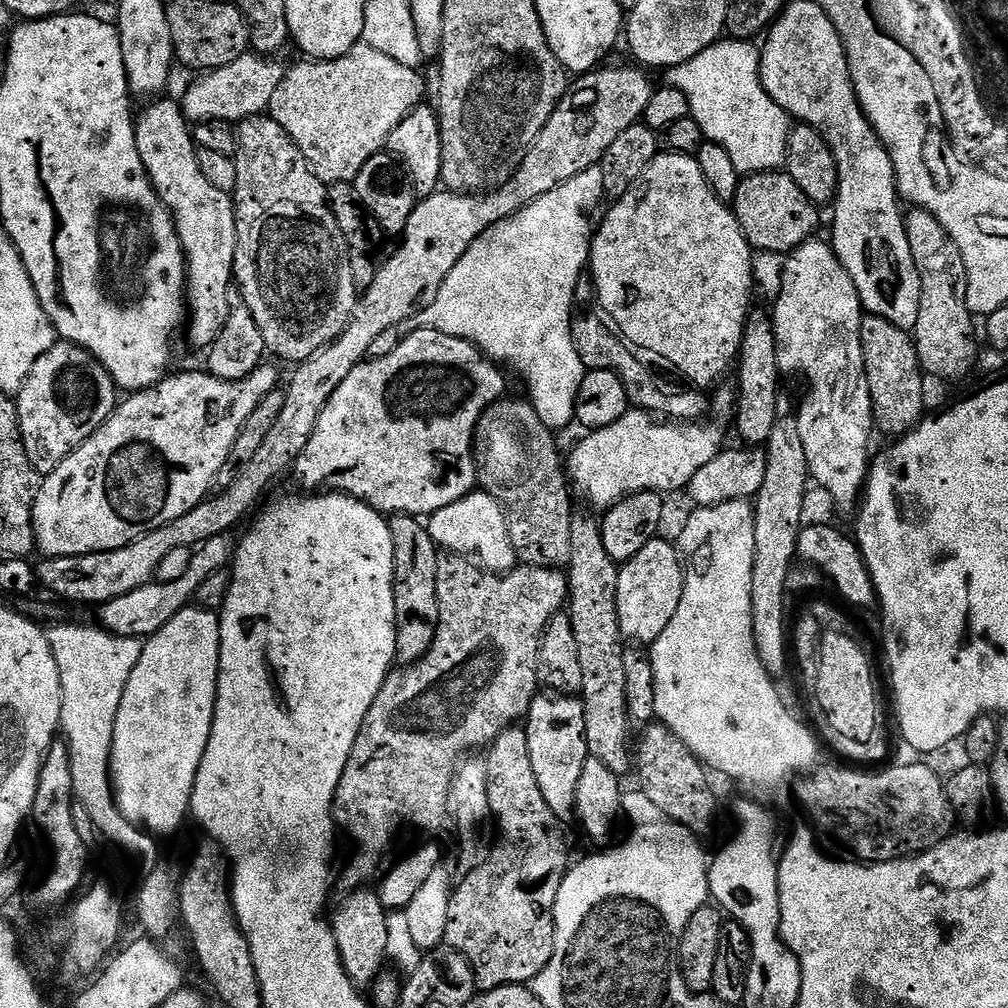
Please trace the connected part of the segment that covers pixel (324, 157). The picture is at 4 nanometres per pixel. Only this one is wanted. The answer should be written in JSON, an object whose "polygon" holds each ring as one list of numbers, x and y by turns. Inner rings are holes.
{"polygon":[[366,43,355,44,346,54,333,60,309,59,308,64,296,64,284,73,274,98,270,98,268,112,272,120,290,134,290,138,308,159,308,165,325,185,347,184,355,181,356,175,378,153,388,147,390,134,415,108,421,107,424,96,424,80,420,72,410,66,388,58]]}

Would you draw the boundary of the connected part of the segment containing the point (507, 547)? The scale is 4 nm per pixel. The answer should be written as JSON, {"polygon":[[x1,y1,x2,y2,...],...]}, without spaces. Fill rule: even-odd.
{"polygon":[[474,490,458,502,442,506,442,510,427,517,426,527,437,548,445,553,475,557,487,571,497,574,511,572,517,567,518,557,508,537,508,520,503,508,488,492]]}

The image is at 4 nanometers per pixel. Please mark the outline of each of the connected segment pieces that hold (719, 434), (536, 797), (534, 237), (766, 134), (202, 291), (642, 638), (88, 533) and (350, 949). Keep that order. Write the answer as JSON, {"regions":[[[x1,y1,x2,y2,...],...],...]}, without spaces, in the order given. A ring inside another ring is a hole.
{"regions":[[[630,410,622,418,618,418,618,422,614,422,614,426,606,426,598,428,587,433,588,436,576,449,569,455,566,460,566,471,570,477,571,483,574,485,575,491,580,492,599,510,607,510,615,506,619,500,623,500,625,496,634,492,659,492,661,494,669,494,668,492,676,492,687,489,688,483,694,478,694,474,698,474,698,470,702,466,706,466,706,462,710,462,710,458,714,458,725,447,724,432,716,424,704,424,708,422,658,422,657,417,647,410]],[[513,726,506,729,487,749,486,763,488,766,490,816,494,824,496,820,496,832,500,835,500,841,493,846,492,853,485,858,484,864,478,865,461,884,459,881,455,885,450,898,450,910,446,914,444,944,458,950,472,963,472,969,476,975,477,989,489,992,498,986,506,986,507,984,527,985,550,962,550,958,554,954,554,918,552,917,552,911,554,910,554,902,558,898,558,886,562,886,564,875,568,873,570,859,568,860,568,836,564,833,565,825,554,814,554,810,550,810,550,806,546,806,546,798,542,798,542,790,538,786,538,781,534,778,534,769,532,763,530,763,530,746,526,746,526,734,523,727]],[[598,166,587,168,582,170,582,174,574,174,574,178,570,178,570,182,562,182,562,186,554,186,554,190,550,190,550,194,542,194,542,198,538,198,534,203,528,204,520,212,515,212,515,214,508,216,502,222,490,226,468,247,466,254,462,254,462,258,454,266,454,270,450,270,450,274,446,274,446,282,442,282,442,286,438,290,438,298,431,300,419,312,414,313,410,318,406,318,406,322,400,324,399,329,401,333,417,332,419,328,425,328,426,330,438,330,442,334,450,334,454,338,471,340,489,360,494,360,501,366,509,364,524,379,524,384,528,387,527,399,534,406,534,410,538,410,538,418,542,418,542,422,546,422,548,428,559,430,559,428,566,427,568,423,571,425,576,418,578,386,582,386,582,378,586,371,582,358,574,346,574,338,572,337,572,321,574,319,572,304,575,305,577,303,576,287,580,279,585,275,586,265,589,263,592,255,592,237,594,235,592,215,595,214,600,200,603,201,604,199,602,170]],[[721,39,685,64,667,69,666,76,667,87,677,88,686,94,692,111,691,117,698,122,705,141,722,146,722,150,730,154,734,166,741,174,774,172,785,167,788,159,790,116,772,101,768,89,762,86,759,75,754,74,754,52,748,46,742,46,739,40]],[[153,99,149,103,152,105,141,116,139,113,135,117,136,145,148,180,176,223,176,233,186,261,186,308,190,313,186,324,188,340,194,347,204,350,218,338,232,309,236,205,229,193,206,182,202,170,198,170,190,121,175,99,164,99]],[[663,538,652,540,634,558,630,558,619,569,617,592,617,620,623,639,640,646,651,646,670,626,670,618,682,602,685,561,677,545]],[[261,363,259,368,254,369,251,374,241,380,223,380,213,376,207,370,180,372,177,376,169,374,157,382,153,388,145,388,143,392,131,393,127,398,124,398,128,400,121,399,107,422,87,442,73,448,72,453,49,476,41,479,40,489,36,495,34,510,32,511,36,548,39,551,44,551,45,557,118,550,122,546,142,538,142,534,146,534,150,530,158,530,162,526,166,526,166,522,174,522,174,518,182,518,182,514,194,510,194,506,207,500,218,478,218,470,222,470,226,458,230,458,230,450,234,450,234,442,238,442,238,434,242,430,242,426,246,426,246,418,250,418,250,414,254,414,254,406,258,406,258,402,262,402,262,398,266,398,271,392,277,391,279,384,276,383,280,380,280,372,275,368,275,366,277,367,275,363,272,363,273,365,268,363]],[[357,890,347,893,343,897,344,901,336,908,336,913,331,913,330,923,334,942,338,942,338,954,346,974,357,986,370,986,381,972,385,971,386,961,389,959,388,943,386,942,386,922,388,921,389,909,382,906,379,895,375,891]]]}

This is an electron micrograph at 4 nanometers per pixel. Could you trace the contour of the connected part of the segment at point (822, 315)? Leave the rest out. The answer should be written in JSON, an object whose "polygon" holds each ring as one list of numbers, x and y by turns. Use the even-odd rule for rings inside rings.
{"polygon":[[813,238,798,246,794,251,787,253,784,264,784,273,780,276,780,297,776,300,776,308,771,309,772,325,774,326,774,338,778,346,778,366,785,377,804,376,808,383,808,393,804,396,804,401,800,404,800,412,795,413,798,422,798,432,802,434,802,446,806,449,806,462,808,463,809,477,820,488,825,488,832,495,832,500,842,511,851,513,859,505,862,499,864,485,868,483,868,469,870,467,870,455,868,456,868,443,872,440,874,433,874,421,872,419,872,399,870,398,870,386,866,382,866,370,864,369,864,359,862,358,862,322,866,315,863,304,860,303,858,286,854,286,854,278,842,266,839,256,837,256,831,243,827,239]]}

